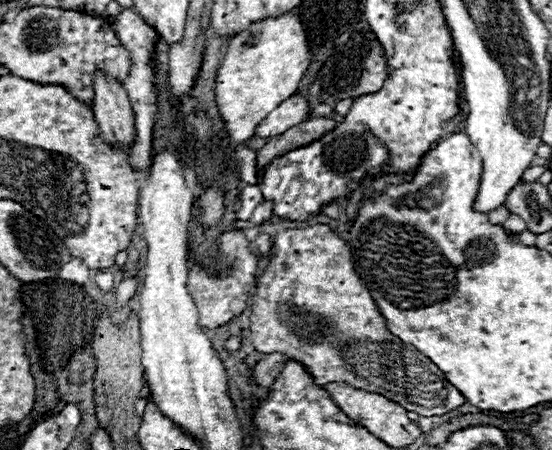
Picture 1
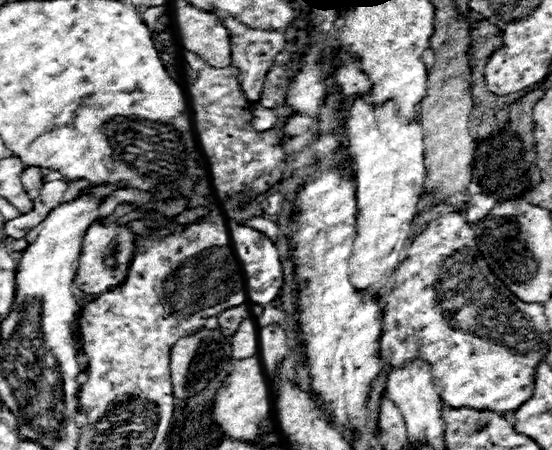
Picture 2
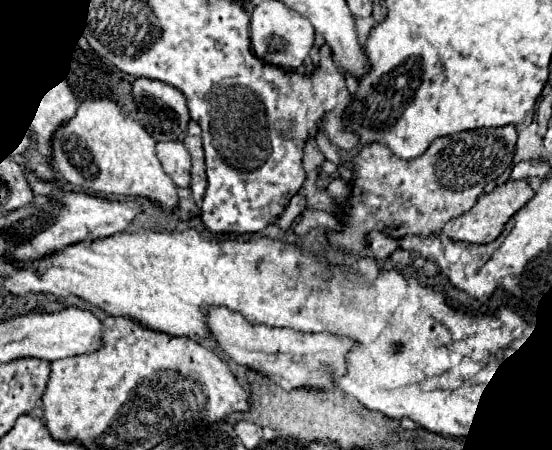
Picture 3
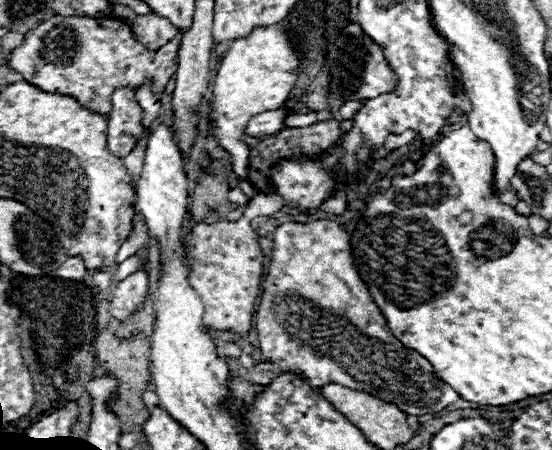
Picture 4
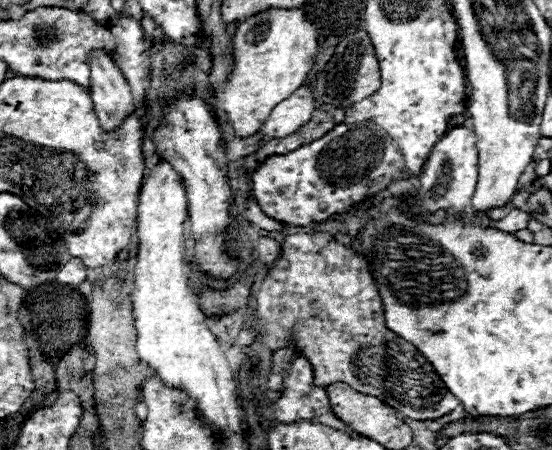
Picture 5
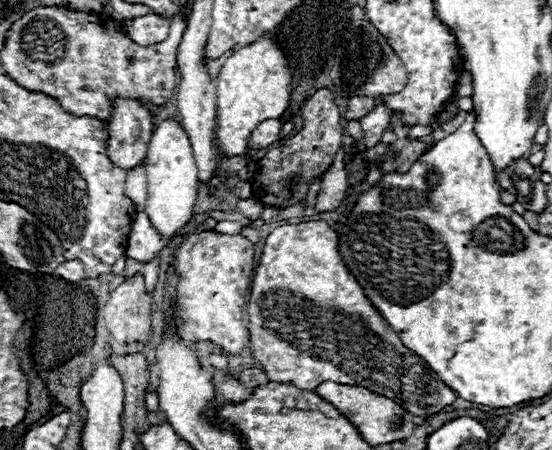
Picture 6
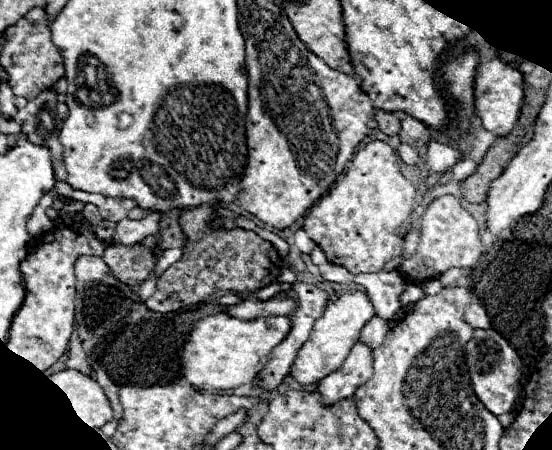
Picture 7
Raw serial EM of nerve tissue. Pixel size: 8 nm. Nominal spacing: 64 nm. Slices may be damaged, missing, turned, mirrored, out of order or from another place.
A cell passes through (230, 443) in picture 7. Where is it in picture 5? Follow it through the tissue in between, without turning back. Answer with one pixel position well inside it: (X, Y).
(53, 44)

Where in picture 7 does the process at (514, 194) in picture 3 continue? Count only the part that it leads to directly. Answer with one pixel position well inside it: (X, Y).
(317, 16)

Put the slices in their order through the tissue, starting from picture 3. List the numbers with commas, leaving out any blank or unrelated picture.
3, 2, 5, 1, 4, 6, 7

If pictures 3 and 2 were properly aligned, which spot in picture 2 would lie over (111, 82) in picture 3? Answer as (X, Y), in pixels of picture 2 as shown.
(188, 415)

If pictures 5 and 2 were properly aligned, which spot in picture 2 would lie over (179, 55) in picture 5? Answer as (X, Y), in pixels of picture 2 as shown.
(332, 412)

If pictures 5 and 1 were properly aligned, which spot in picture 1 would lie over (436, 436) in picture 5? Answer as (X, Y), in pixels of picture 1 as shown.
(443, 434)

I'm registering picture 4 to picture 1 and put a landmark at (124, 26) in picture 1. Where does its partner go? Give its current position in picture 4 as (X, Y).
(137, 27)

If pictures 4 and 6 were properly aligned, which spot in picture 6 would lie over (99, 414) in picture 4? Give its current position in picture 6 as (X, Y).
(97, 416)

